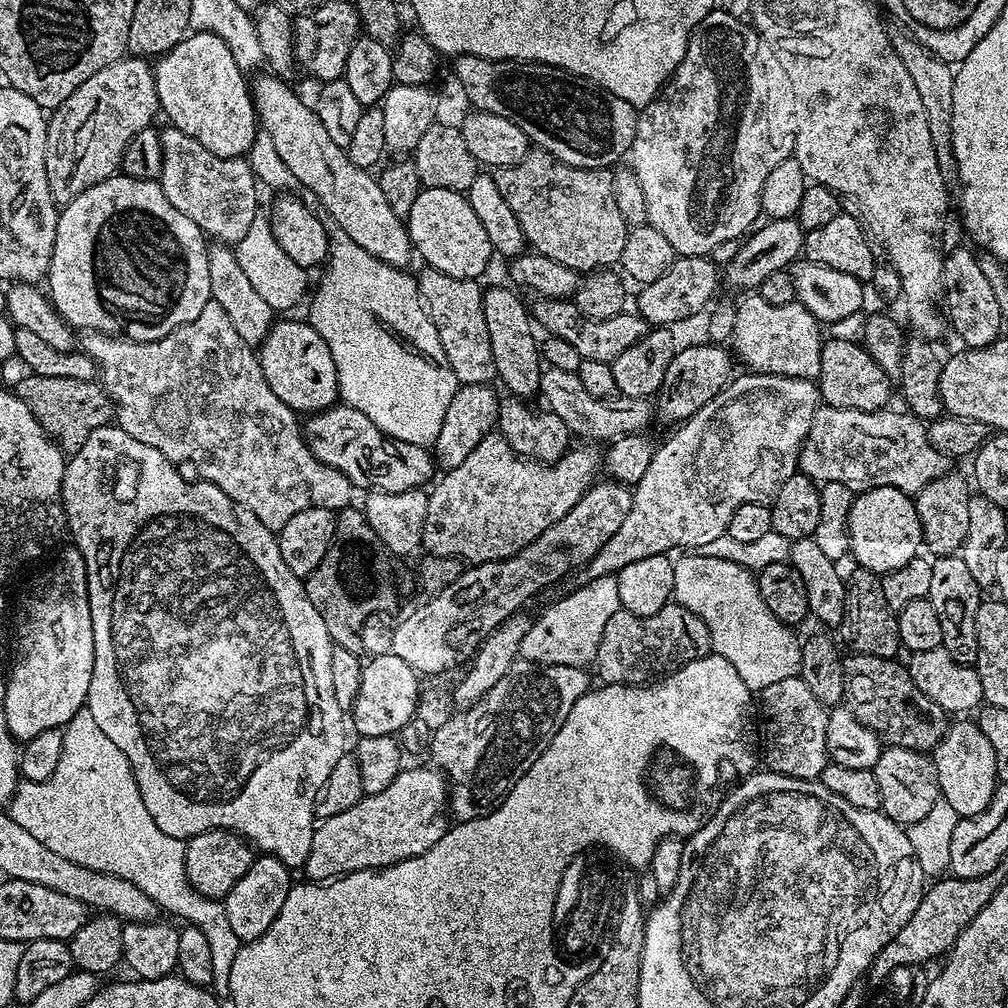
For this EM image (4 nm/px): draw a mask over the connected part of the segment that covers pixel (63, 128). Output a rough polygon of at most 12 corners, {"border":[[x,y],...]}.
{"border":[[125,56],[49,115],[57,205],[119,171],[158,116],[156,73]]}

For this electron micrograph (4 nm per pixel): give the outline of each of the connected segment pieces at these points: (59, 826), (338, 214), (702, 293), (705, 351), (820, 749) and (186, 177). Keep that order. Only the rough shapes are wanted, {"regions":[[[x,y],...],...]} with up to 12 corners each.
{"regions":[[[82,707],[8,817],[200,928],[228,996],[242,941],[188,882],[130,762]],[[275,74],[250,84],[293,181],[349,240],[414,260],[379,179],[330,142],[315,107]],[[708,256],[677,258],[639,289],[635,311],[676,326],[713,303]],[[681,347],[655,397],[671,426],[690,419],[734,376],[733,353]],[[799,675],[758,693],[767,771],[819,780],[829,709]],[[171,126],[158,183],[205,237],[239,244],[258,215],[247,159]]]}

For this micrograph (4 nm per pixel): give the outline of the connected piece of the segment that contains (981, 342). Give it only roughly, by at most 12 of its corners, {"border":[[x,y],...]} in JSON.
{"border":[[977,253],[945,255],[942,304],[964,348],[1005,321]]}

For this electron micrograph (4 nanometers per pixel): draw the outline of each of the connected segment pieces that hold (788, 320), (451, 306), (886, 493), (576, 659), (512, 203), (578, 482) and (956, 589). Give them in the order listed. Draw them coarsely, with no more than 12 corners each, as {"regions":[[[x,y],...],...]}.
{"regions":[[[736,304],[749,373],[815,381],[825,337],[801,304]],[[427,266],[418,272],[460,384],[497,374],[484,288]],[[859,493],[848,546],[863,571],[906,566],[924,548],[915,499]],[[615,575],[594,578],[528,625],[530,664],[587,669],[621,611]],[[545,148],[491,178],[531,251],[619,265],[630,229],[609,169]],[[482,438],[431,485],[423,551],[505,560],[597,483],[601,449],[552,464]],[[963,555],[937,556],[926,597],[954,662],[975,665],[982,589]]]}

